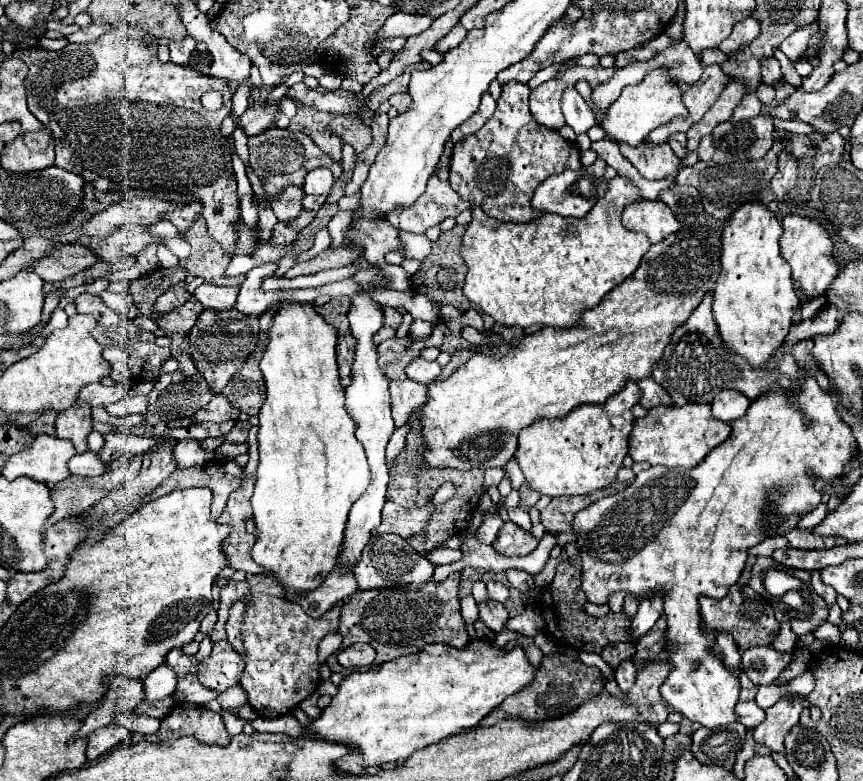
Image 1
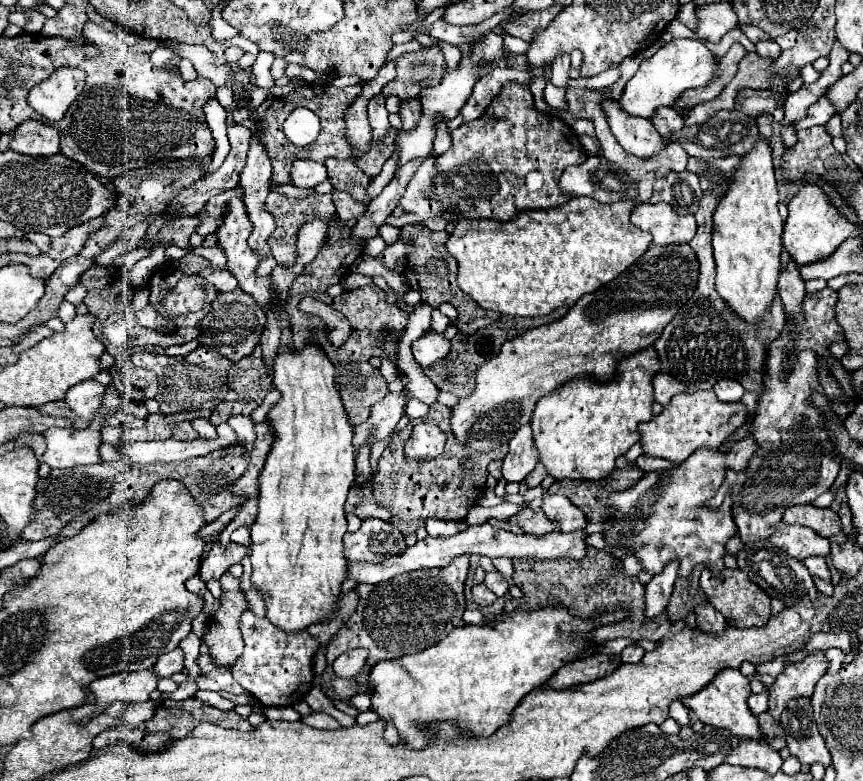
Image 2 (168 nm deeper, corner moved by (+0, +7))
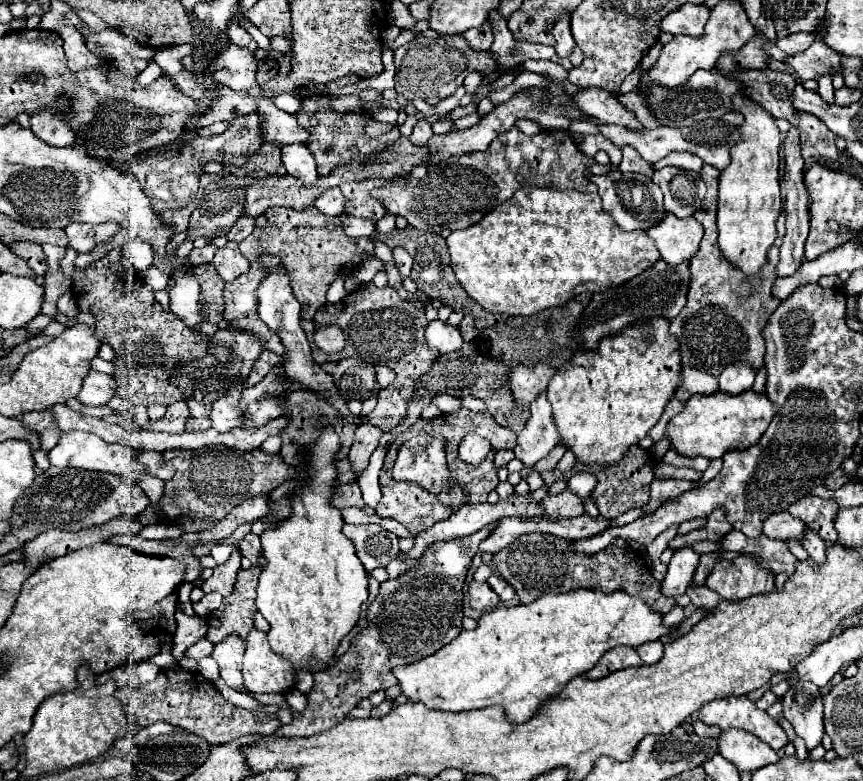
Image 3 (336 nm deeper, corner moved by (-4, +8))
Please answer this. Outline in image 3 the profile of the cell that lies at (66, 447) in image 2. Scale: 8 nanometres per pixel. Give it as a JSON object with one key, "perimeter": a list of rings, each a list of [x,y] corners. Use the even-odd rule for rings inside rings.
{"perimeter":[[[63,431],[59,437],[59,443],[47,453],[47,457],[55,467],[79,467],[79,469],[89,469],[89,471],[107,471],[107,473],[121,475],[129,485],[137,485],[139,477],[145,473],[145,467],[139,463],[135,449],[105,443],[101,437],[93,433],[83,433],[83,431]]]}

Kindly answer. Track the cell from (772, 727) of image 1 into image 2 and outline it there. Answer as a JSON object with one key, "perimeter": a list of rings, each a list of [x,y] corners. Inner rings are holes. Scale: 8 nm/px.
{"perimeter":[[[809,652],[799,662],[789,662],[769,690],[769,714],[779,720],[785,704],[799,696],[811,696],[817,680],[827,672],[829,660],[825,652]]]}

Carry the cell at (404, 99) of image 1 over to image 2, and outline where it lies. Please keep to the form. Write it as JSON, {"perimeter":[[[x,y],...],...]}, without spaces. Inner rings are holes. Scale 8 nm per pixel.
{"perimeter":[[[403,100],[401,120],[403,128],[415,128],[415,120],[419,120],[419,100]]]}

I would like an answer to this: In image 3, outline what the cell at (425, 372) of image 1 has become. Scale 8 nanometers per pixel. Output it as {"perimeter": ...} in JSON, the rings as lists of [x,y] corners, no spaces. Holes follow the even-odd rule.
{"perimeter":[[[431,321],[425,329],[425,339],[427,339],[427,345],[429,347],[435,347],[441,355],[445,353],[451,353],[451,351],[457,351],[461,345],[463,345],[463,339],[461,339],[461,333],[457,327],[451,327],[443,321]]]}

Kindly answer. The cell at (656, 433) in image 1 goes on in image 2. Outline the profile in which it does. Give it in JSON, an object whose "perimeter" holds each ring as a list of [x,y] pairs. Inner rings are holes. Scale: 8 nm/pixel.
{"perimeter":[[[713,390],[677,394],[671,400],[671,404],[663,408],[659,416],[653,416],[651,422],[639,424],[643,452],[649,456],[657,456],[681,464],[699,448],[717,450],[725,438],[729,438],[737,428],[741,428],[747,422],[747,416],[749,412],[741,402],[723,404],[721,400],[717,400]]]}

